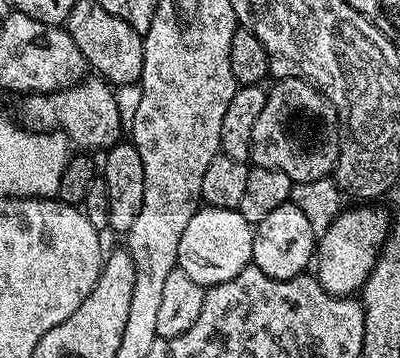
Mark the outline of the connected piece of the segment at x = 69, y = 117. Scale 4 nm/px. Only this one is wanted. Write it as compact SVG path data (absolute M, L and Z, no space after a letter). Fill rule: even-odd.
M85 78L72 88L28 94L20 104L19 119L33 130L59 130L77 149L107 150L121 139L122 121L113 85L103 78ZM24 119L24 120L23 120Z

